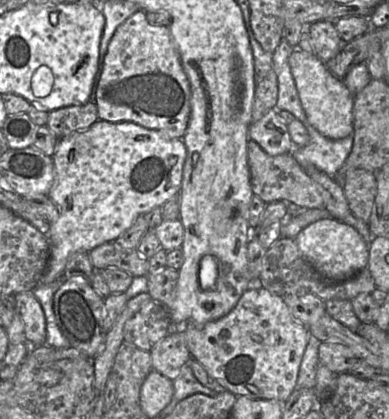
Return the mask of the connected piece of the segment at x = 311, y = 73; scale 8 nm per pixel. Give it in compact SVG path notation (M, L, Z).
M295 49L288 63L308 122L324 137L342 139L354 132L354 97L343 80L336 78L314 54Z

